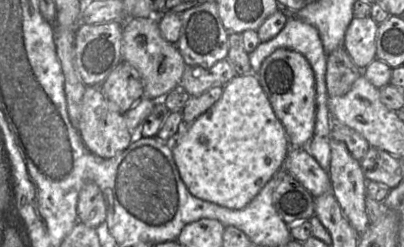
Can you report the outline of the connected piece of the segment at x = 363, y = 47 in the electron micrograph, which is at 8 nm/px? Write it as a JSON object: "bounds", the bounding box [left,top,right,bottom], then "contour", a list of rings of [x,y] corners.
{"bounds":[344,16,379,70],"contour":[[[370,16],[354,17],[350,22],[344,40],[344,47],[354,64],[364,70],[377,59],[376,37],[379,24]]]}

